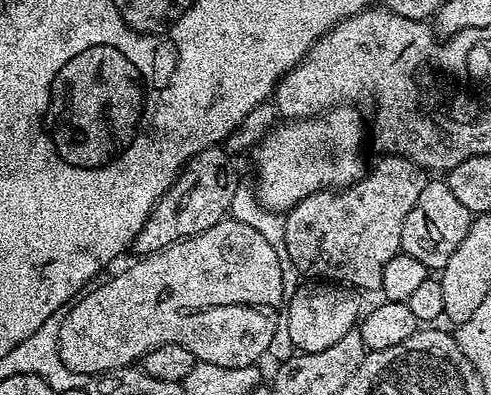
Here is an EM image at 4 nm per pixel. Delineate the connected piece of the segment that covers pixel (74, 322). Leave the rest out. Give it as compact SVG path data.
M227 216L222 219L220 224L212 224L212 228L208 228L196 236L180 240L176 244L168 244L168 248L160 248L156 252L139 257L134 261L138 262L132 263L127 270L120 271L115 278L108 279L103 286L95 285L90 288L95 288L95 290L87 289L65 311L60 328L58 351L60 360L64 360L64 364L68 364L68 368L72 372L89 376L108 372L108 368L133 366L148 352L152 352L164 344L180 344L180 348L188 348L188 352L192 352L192 356L197 361L220 364L220 368L244 368L261 363L261 358L267 357L272 344L272 332L276 332L276 328L280 324L280 311L284 306L284 294L282 298L282 266L284 267L284 262L276 252L276 248L272 248L272 244L268 244L268 240L264 240L264 236L260 236L260 232L256 232L256 228L252 228L247 222L237 222L234 218Z

